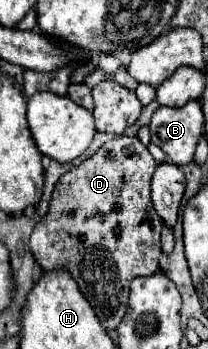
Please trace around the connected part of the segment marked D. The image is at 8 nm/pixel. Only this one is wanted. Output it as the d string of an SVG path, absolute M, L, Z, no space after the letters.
M121 135L117 139L107 141L95 155L85 159L81 165L71 167L65 175L59 177L53 189L49 211L31 233L29 247L37 263L45 271L65 267L77 281L79 289L83 291L107 331L117 331L127 311L131 279L159 271L161 217L157 217L149 195L149 181L153 169L155 159L149 155L147 147L137 137Z

